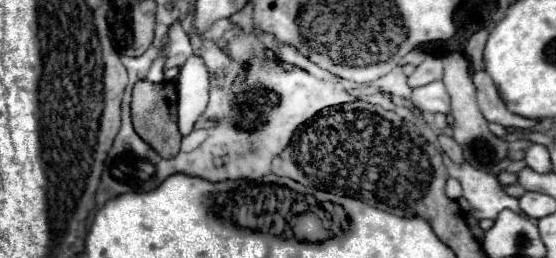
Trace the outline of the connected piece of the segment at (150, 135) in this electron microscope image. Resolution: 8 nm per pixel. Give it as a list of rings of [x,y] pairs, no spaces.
[[[137,81],[133,87],[131,117],[139,137],[143,137],[143,141],[147,141],[161,157],[175,157],[175,153],[179,153],[183,137],[177,127],[177,85],[173,81]]]

